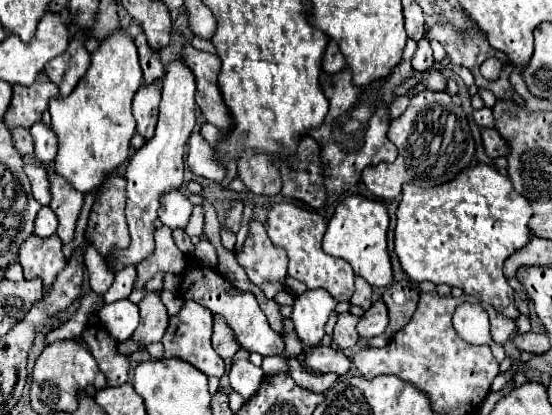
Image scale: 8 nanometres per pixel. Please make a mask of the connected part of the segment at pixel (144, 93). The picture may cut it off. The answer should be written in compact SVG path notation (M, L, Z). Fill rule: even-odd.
M149 84L141 86L139 92L133 98L133 116L137 120L137 132L145 138L151 140L157 124L157 110L159 110L159 86Z

